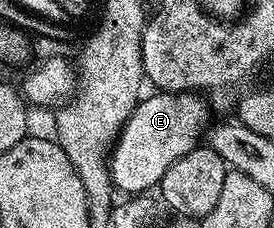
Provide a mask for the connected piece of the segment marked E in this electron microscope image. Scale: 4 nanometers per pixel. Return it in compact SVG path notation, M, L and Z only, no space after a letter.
M154 91L151 94L151 97L146 95L139 100L110 154L110 180L114 182L115 190L122 192L123 189L126 195L142 195L153 185L155 188L176 159L199 148L201 141L198 140L201 137L203 140L211 124L210 113L202 102L205 100L197 92Z

